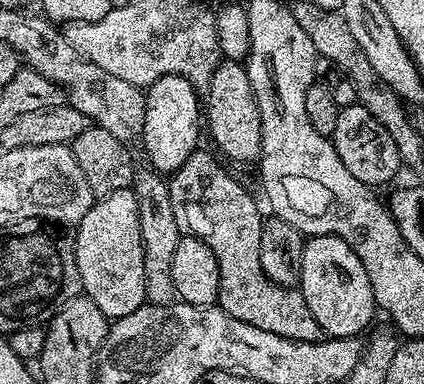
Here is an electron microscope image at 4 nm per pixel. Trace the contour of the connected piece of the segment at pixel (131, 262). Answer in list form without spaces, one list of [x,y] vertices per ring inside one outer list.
[[[118,189],[107,197],[101,197],[91,206],[85,219],[81,219],[73,233],[75,258],[82,292],[109,319],[124,317],[137,311],[147,301],[145,295],[145,259],[141,243],[141,219],[137,215],[137,199],[131,189]]]

